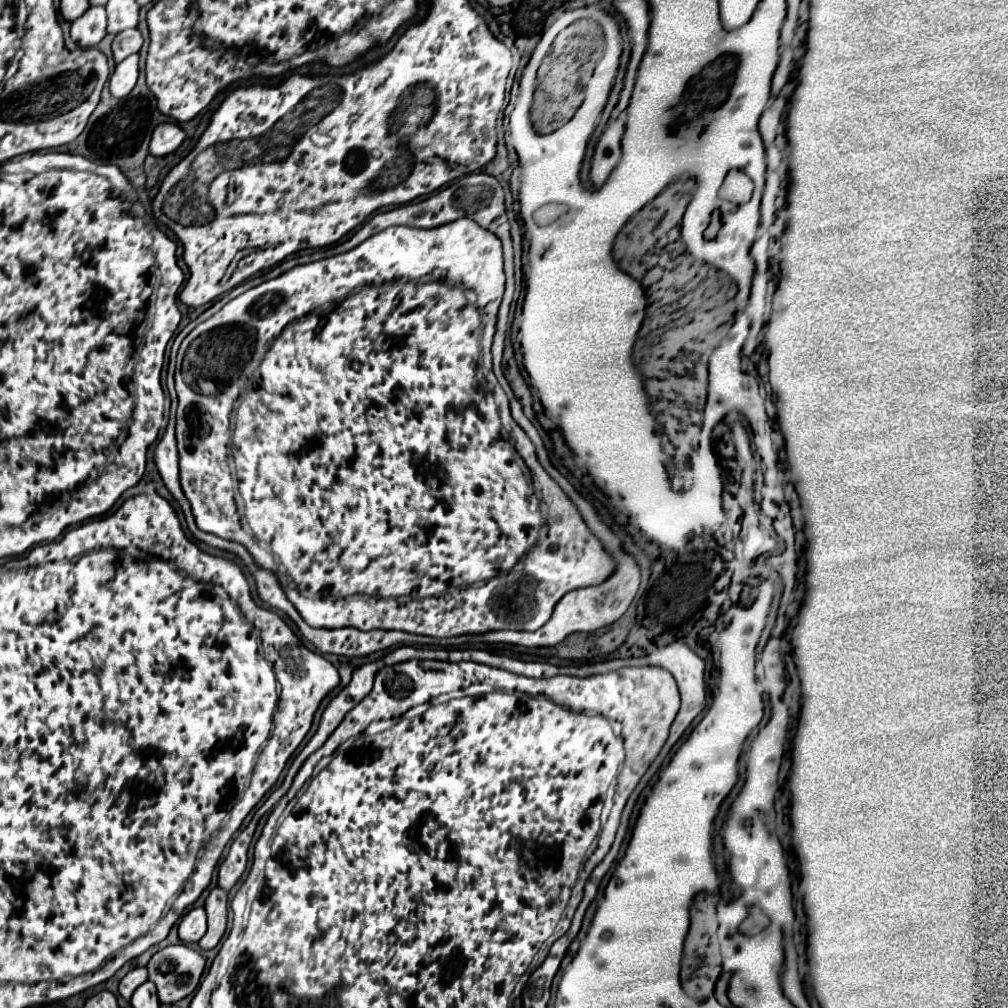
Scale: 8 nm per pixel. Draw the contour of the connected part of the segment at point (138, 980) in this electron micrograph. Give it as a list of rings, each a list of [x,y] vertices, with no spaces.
[[[134,968],[130,970],[122,980],[120,980],[120,986],[118,986],[118,992],[124,1000],[130,1000],[130,996],[134,994],[134,990],[146,982],[146,968]]]

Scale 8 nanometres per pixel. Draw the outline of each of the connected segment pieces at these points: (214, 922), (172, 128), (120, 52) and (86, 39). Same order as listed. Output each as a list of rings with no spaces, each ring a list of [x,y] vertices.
[[[214,888],[210,892],[210,896],[206,898],[204,910],[206,910],[206,916],[208,916],[208,930],[200,938],[198,946],[202,950],[212,950],[220,942],[220,938],[222,938],[222,934],[226,930],[226,916],[228,916],[226,892],[220,890],[220,888]]]
[[[158,124],[156,132],[152,134],[152,144],[150,144],[150,154],[152,156],[166,156],[172,154],[182,142],[184,142],[186,134],[178,124]]]
[[[130,28],[130,30],[124,30],[120,34],[116,34],[114,42],[112,42],[112,56],[114,56],[114,62],[122,62],[124,58],[128,58],[130,54],[136,54],[142,46],[142,34],[136,30],[136,28]]]
[[[88,8],[70,28],[72,40],[80,48],[94,48],[106,36],[106,12],[104,8]]]

